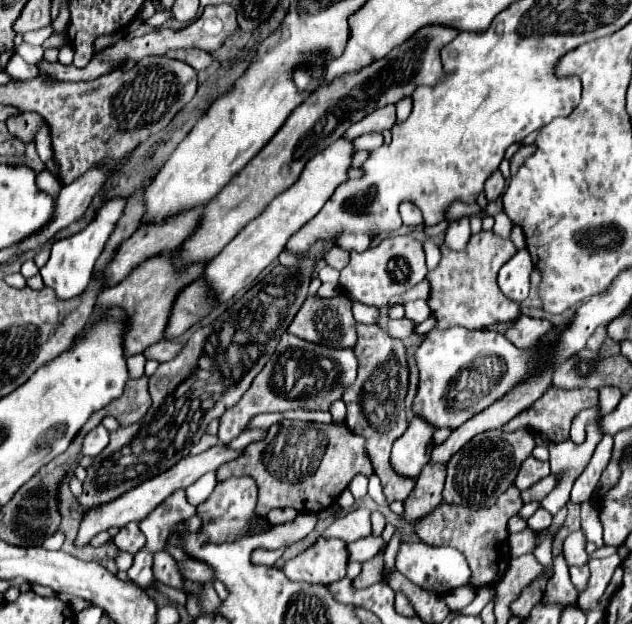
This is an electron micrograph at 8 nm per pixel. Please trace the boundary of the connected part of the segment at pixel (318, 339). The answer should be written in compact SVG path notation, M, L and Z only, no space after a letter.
M307 296L301 310L289 324L287 332L327 348L353 348L357 334L355 334L355 318L351 314L351 302L345 296L335 296L335 298Z

